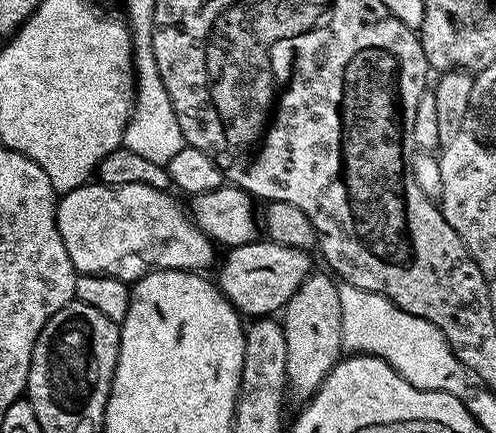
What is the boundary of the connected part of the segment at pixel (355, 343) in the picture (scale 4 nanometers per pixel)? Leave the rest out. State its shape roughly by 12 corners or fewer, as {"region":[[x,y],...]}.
{"region":[[341,282],[343,350],[423,391],[461,370],[430,321]]}

